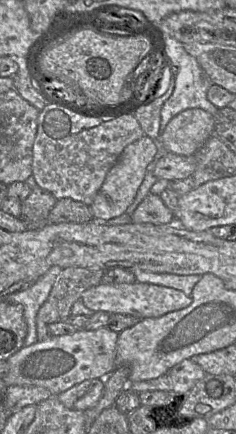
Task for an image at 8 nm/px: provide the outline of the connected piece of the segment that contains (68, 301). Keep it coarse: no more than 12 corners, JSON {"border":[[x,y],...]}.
{"border":[[68,267],[38,310],[38,341],[49,325],[65,322],[83,292],[105,270]]}

